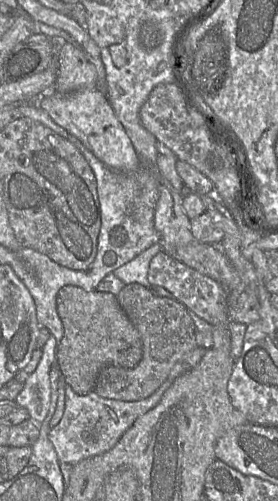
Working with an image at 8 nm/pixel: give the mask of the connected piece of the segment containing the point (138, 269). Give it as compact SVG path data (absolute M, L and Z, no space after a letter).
M157 243L141 252L134 259L127 262L120 268L116 269L113 274L125 285L131 283L139 283L148 288L154 295L158 297L177 300L176 297L165 288L152 285L148 281L147 275L150 262L152 258L160 251L162 251L162 245Z

